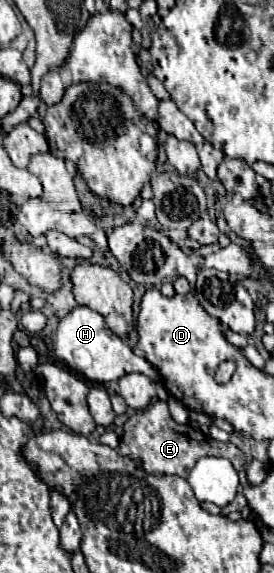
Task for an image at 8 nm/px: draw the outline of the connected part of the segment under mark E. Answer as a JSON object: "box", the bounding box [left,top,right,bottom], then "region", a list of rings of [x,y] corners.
{"box":[119,400,245,478],"region":[[[155,400],[145,410],[137,410],[123,428],[123,438],[119,442],[119,454],[133,458],[139,462],[139,466],[149,474],[169,474],[169,476],[181,476],[187,478],[195,462],[203,456],[223,456],[231,460],[231,464],[241,470],[245,464],[243,452],[231,444],[231,442],[217,442],[203,434],[199,428],[193,428],[189,424],[175,424],[165,400]]]}

